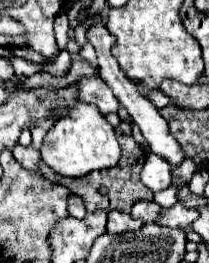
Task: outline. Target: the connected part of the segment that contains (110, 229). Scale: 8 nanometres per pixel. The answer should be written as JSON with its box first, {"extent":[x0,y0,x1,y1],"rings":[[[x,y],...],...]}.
{"extent":[107,211,143,233],"rings":[[[109,211],[107,233],[129,233],[129,231],[139,231],[141,227],[143,227],[143,223],[139,219],[133,219],[129,213]]]}

